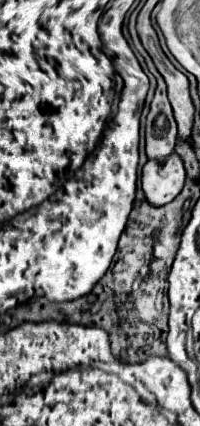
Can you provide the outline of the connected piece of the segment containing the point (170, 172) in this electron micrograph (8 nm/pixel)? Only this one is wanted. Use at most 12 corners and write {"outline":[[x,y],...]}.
{"outline":[[148,161],[140,185],[152,207],[170,203],[184,187],[184,165]]}

